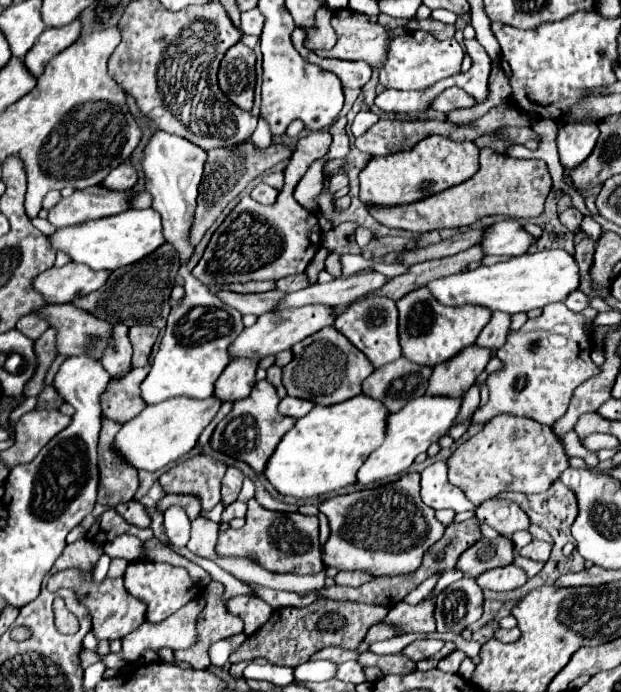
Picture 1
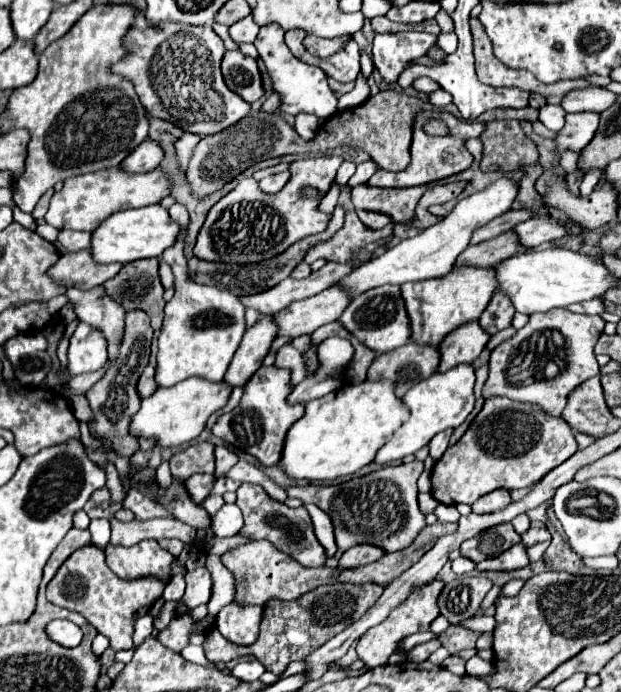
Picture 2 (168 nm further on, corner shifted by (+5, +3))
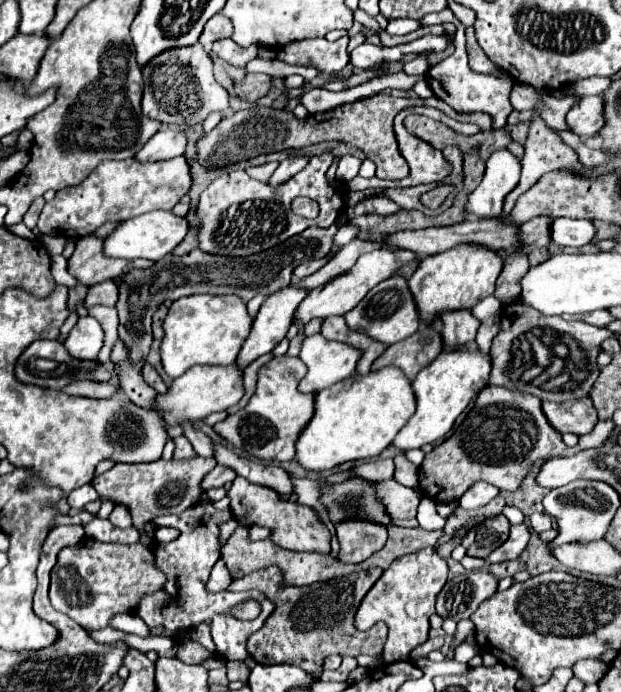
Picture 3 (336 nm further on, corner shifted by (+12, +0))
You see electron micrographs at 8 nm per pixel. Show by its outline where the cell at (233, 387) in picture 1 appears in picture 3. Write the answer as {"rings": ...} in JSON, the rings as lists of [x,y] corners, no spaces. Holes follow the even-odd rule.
{"rings":[[[288,285],[282,291],[272,293],[262,303],[254,319],[252,331],[244,343],[244,351],[240,351],[236,359],[236,363],[240,363],[240,369],[246,369],[260,355],[270,353],[286,337],[294,313],[306,295],[308,295],[306,289]]]}

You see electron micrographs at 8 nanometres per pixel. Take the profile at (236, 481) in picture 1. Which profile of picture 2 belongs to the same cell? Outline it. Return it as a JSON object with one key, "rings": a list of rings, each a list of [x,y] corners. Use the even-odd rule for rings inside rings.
{"rings":[[[215,448],[215,458],[217,458],[217,468],[215,468],[215,472],[213,472],[213,476],[215,476],[215,480],[219,480],[219,478],[223,478],[235,464],[237,464],[237,456],[233,454],[233,452],[229,452],[227,448]]]}

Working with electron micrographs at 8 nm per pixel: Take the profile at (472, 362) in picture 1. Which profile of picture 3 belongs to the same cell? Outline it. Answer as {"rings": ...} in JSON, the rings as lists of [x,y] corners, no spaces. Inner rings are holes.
{"rings":[[[456,309],[442,313],[442,339],[446,345],[456,349],[458,345],[464,345],[476,337],[476,331],[480,327],[480,321],[472,315],[470,309]]]}

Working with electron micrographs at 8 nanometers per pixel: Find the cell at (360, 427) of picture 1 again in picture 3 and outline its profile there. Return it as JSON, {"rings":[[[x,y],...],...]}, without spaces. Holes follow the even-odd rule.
{"rings":[[[396,365],[368,375],[352,375],[346,383],[316,395],[316,411],[296,443],[296,461],[312,471],[332,469],[354,459],[378,457],[416,411],[410,379]]]}

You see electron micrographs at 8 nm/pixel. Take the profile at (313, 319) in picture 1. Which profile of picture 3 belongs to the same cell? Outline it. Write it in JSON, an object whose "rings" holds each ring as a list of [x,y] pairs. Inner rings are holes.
{"rings":[[[378,249],[378,251],[372,251],[372,253],[364,253],[358,263],[344,275],[332,279],[330,283],[322,285],[322,287],[316,287],[310,291],[310,295],[304,299],[304,303],[300,303],[300,307],[296,309],[296,317],[294,317],[294,323],[308,323],[310,319],[314,317],[332,317],[332,315],[346,315],[348,311],[352,311],[362,299],[364,295],[376,287],[378,283],[382,283],[384,279],[388,277],[394,277],[400,267],[404,267],[406,263],[412,263],[416,261],[418,255],[412,253],[412,251],[404,251],[404,249],[398,249],[398,251],[386,251],[386,249]]]}

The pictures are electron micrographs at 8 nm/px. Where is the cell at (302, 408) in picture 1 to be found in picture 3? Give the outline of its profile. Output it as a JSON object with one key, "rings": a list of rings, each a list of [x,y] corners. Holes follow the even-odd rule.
{"rings":[[[320,333],[306,337],[300,359],[308,367],[306,377],[300,381],[300,391],[304,393],[318,393],[356,371],[356,365],[364,351],[340,343],[324,339]]]}

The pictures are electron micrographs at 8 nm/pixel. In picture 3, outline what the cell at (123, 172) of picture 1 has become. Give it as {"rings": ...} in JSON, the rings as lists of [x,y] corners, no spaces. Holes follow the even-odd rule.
{"rings":[[[158,131],[136,155],[138,161],[164,161],[182,155],[186,149],[186,135],[182,131]]]}

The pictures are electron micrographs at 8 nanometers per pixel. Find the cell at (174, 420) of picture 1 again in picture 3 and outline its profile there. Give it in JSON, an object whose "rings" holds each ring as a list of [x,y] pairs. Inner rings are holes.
{"rings":[[[230,363],[226,367],[218,365],[196,365],[188,369],[182,377],[174,379],[168,393],[158,395],[156,407],[158,413],[166,419],[166,427],[180,425],[182,421],[190,419],[204,419],[214,411],[226,411],[228,407],[236,405],[244,395],[244,383],[242,383],[242,371],[236,363]]]}

